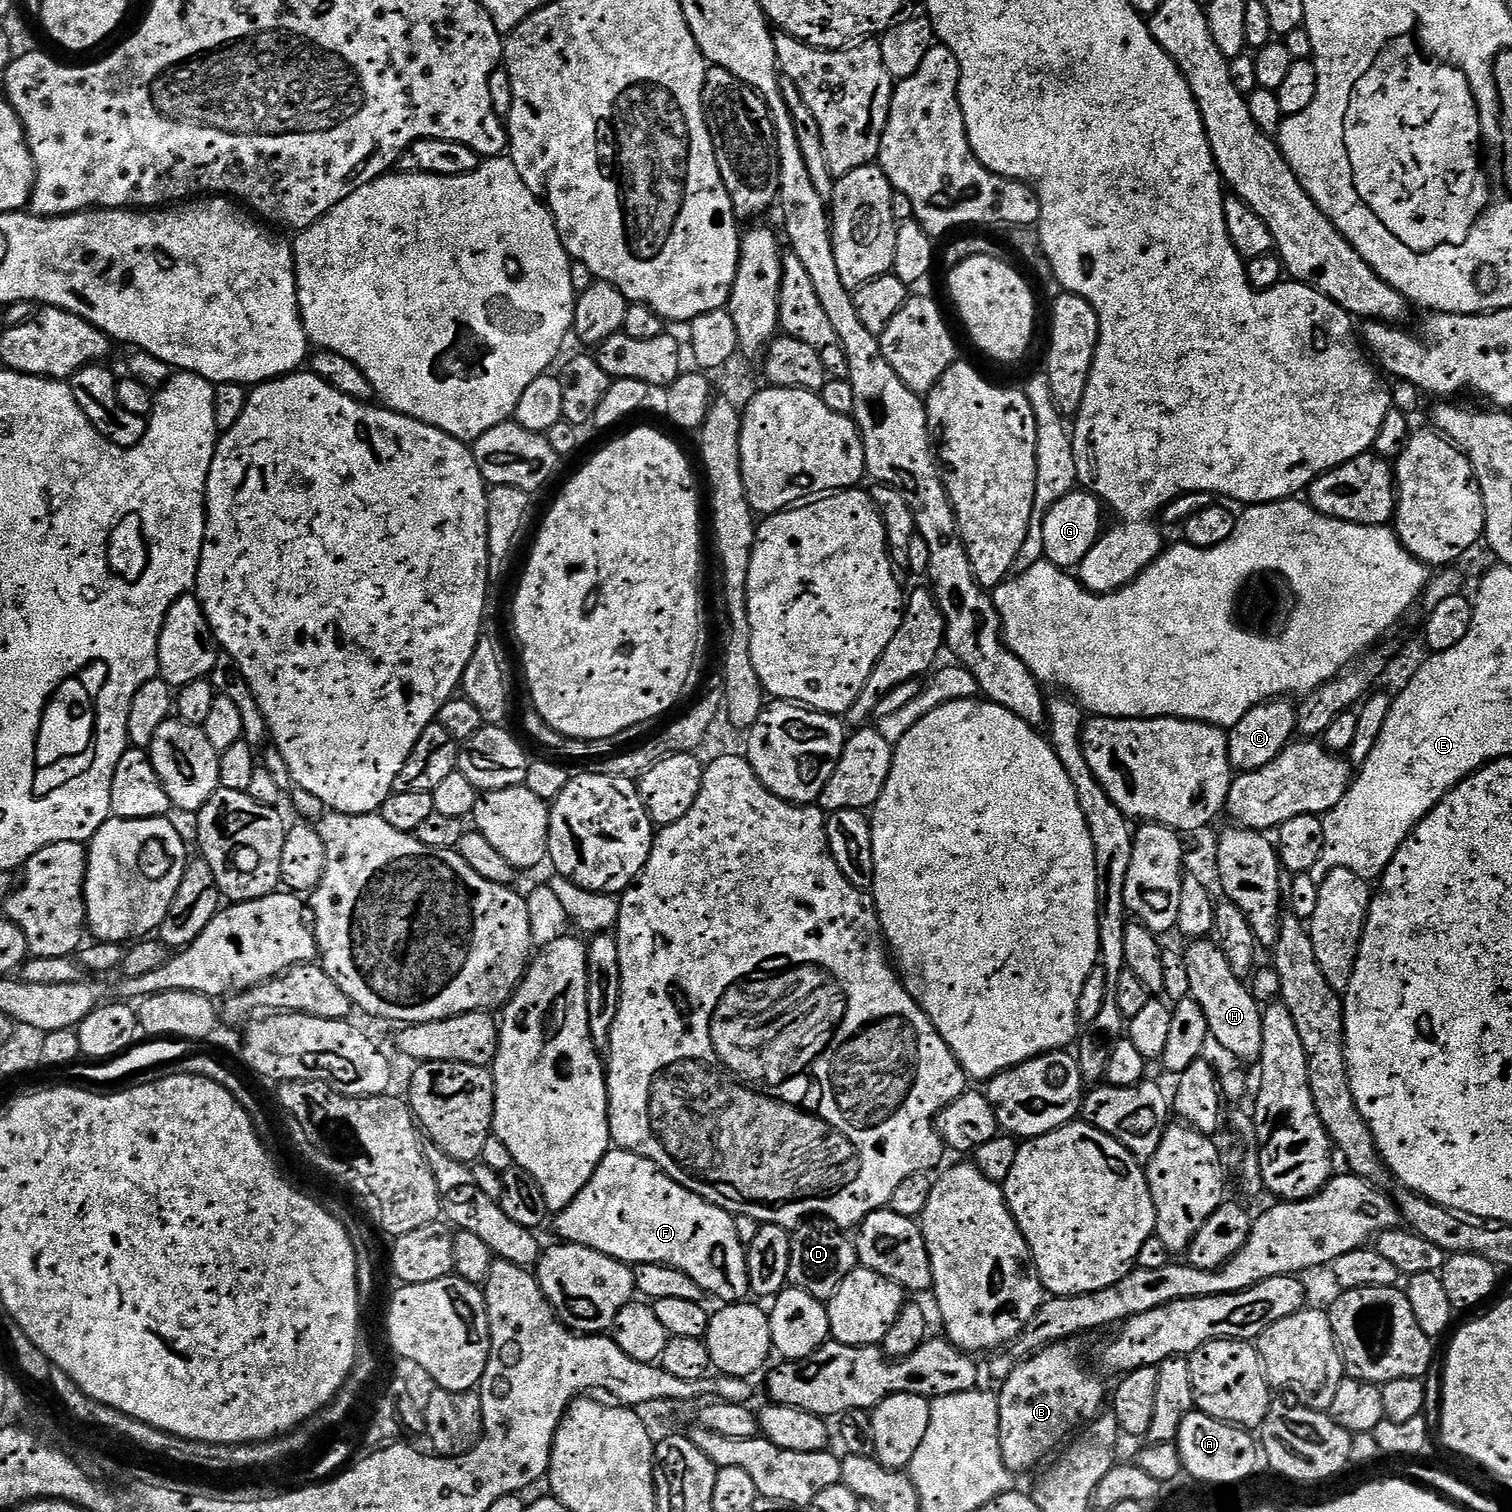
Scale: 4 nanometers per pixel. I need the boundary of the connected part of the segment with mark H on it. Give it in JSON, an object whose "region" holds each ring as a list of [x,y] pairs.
{"region":[[[1205,938],[1191,941],[1187,947],[1182,955],[1190,978],[1191,999],[1202,1006],[1211,1039],[1215,1043],[1217,1040],[1234,1059],[1255,1065],[1262,1054],[1262,1005],[1255,1000],[1253,989],[1230,970],[1230,962],[1226,962],[1219,944]]]}

